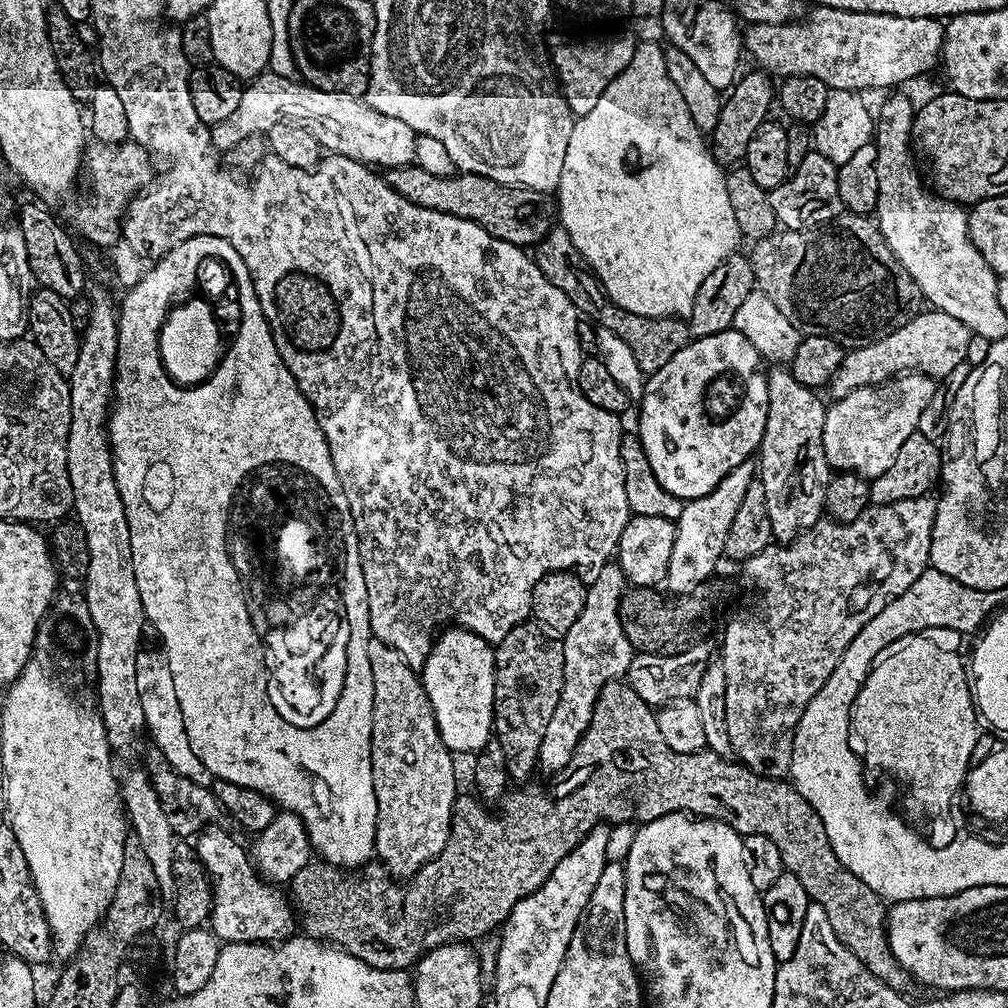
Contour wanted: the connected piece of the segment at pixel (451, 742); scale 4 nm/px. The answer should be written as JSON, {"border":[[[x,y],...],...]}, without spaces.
{"border":[[[455,626],[439,635],[423,666],[422,679],[440,737],[449,752],[475,754],[484,749],[488,740],[493,739],[495,677],[496,653],[487,640],[466,628]]]}

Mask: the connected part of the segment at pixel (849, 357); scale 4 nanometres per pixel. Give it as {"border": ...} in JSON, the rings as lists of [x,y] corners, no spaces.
{"border":[[[939,310],[927,311],[917,311],[901,328],[886,334],[886,338],[878,342],[845,351],[842,366],[838,366],[830,385],[831,395],[839,398],[859,388],[871,388],[874,384],[882,384],[893,376],[901,375],[905,370],[941,378],[950,375],[959,364],[963,365],[966,346],[970,346],[973,336],[971,330],[962,326],[958,318],[950,318],[950,314]]]}

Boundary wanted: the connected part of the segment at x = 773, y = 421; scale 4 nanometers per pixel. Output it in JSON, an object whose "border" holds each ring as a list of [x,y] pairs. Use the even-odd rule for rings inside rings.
{"border":[[[776,366],[771,370],[767,373],[768,417],[758,449],[758,478],[766,490],[772,539],[788,544],[825,515],[826,486],[830,479],[822,446],[826,404],[813,389],[795,380],[787,367]]]}

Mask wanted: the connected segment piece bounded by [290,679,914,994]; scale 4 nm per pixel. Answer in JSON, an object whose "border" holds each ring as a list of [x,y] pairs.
{"border":[[[623,679],[611,680],[600,691],[592,721],[580,745],[576,747],[574,758],[570,758],[568,765],[553,780],[556,781],[549,786],[548,792],[543,792],[536,782],[517,787],[520,788],[517,792],[509,791],[499,809],[500,816],[491,816],[488,813],[491,811],[475,795],[457,795],[452,811],[452,833],[442,854],[426,862],[426,866],[419,868],[403,882],[393,878],[379,862],[369,863],[359,874],[353,874],[339,868],[337,864],[313,859],[302,866],[302,870],[298,870],[290,882],[290,900],[302,921],[303,935],[313,940],[331,942],[337,948],[345,948],[354,954],[354,958],[366,962],[366,966],[374,966],[378,970],[408,970],[424,953],[440,948],[443,944],[476,942],[479,936],[495,928],[497,931],[516,903],[534,894],[534,890],[538,890],[538,886],[550,878],[554,866],[558,866],[558,862],[562,862],[570,850],[578,847],[582,838],[586,838],[588,831],[597,824],[604,821],[612,826],[636,821],[648,824],[663,816],[687,814],[693,818],[726,821],[743,837],[750,834],[768,836],[782,854],[784,871],[794,874],[794,878],[806,886],[811,903],[826,910],[826,918],[830,918],[834,934],[838,934],[854,958],[858,958],[858,962],[862,962],[862,966],[866,966],[874,978],[895,992],[904,994],[908,987],[913,987],[912,977],[890,950],[885,901],[874,894],[874,890],[870,890],[862,878],[850,874],[850,870],[842,866],[838,854],[834,854],[834,846],[830,846],[830,838],[826,838],[826,826],[822,826],[822,818],[818,818],[814,806],[802,798],[800,791],[787,779],[761,778],[735,759],[720,757],[709,750],[690,754],[670,750],[670,746],[662,742],[653,705],[638,698],[638,694],[634,694],[634,690]]]}

